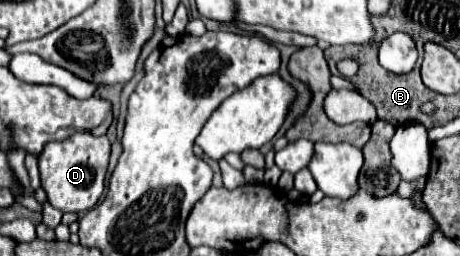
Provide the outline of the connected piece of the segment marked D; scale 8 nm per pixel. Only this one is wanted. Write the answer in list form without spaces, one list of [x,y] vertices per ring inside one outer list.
[[[76,132],[62,142],[48,142],[38,158],[42,188],[48,194],[48,202],[62,212],[88,212],[104,194],[104,182],[108,172],[110,142],[106,136],[94,136],[90,132]]]

